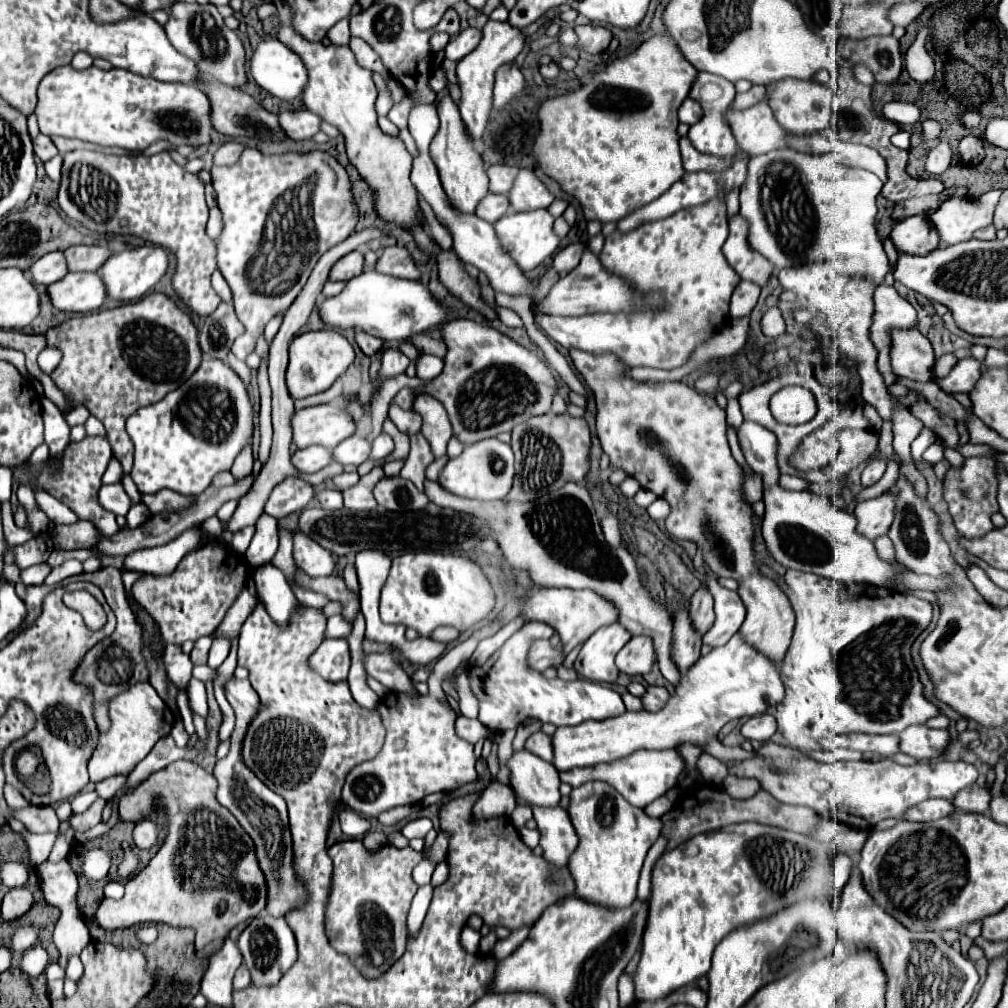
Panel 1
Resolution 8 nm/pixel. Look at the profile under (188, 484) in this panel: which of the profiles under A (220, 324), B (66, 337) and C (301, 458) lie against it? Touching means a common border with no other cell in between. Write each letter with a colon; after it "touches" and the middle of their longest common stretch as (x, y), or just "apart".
A: touches (215, 359)
B: touches (148, 405)
C: apart

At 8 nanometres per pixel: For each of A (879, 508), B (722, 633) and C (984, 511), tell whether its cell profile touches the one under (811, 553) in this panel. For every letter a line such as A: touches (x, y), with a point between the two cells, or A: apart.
A: touches (858, 530)
B: apart
C: apart

